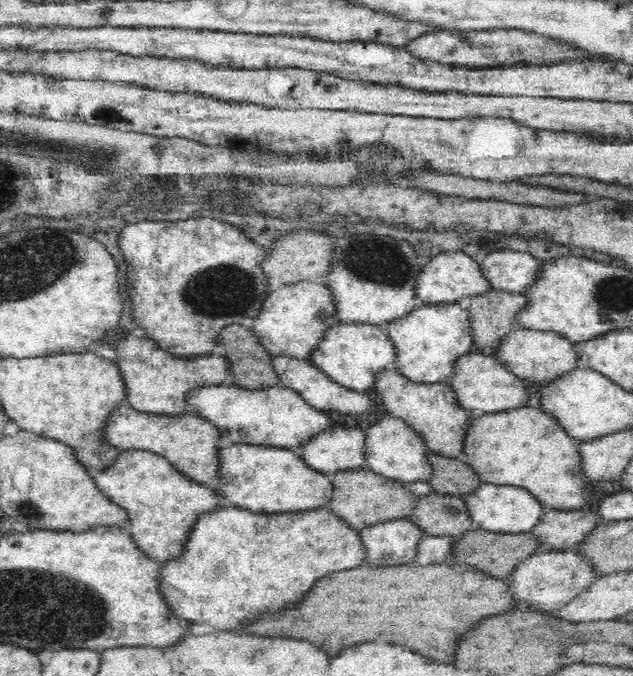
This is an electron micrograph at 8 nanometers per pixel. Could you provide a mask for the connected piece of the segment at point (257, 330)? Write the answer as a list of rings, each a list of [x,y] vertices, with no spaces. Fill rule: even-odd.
[[[322,279],[286,283],[284,287],[266,292],[251,330],[271,355],[307,359],[313,347],[321,341],[324,330],[337,322],[335,317],[332,293]]]

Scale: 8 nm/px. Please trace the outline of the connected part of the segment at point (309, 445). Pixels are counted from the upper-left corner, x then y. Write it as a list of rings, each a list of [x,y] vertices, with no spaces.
[[[324,428],[295,449],[304,464],[327,476],[363,467],[365,428]]]

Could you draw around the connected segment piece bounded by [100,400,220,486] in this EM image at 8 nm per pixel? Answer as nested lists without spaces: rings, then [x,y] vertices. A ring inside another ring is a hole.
[[[124,400],[104,420],[100,438],[119,451],[134,449],[159,454],[190,480],[200,484],[212,482],[216,486],[219,430],[209,420],[190,411],[180,415],[140,413]]]

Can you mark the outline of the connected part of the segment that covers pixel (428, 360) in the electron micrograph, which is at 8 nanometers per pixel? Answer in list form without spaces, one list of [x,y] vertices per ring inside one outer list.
[[[457,303],[422,305],[384,325],[392,341],[396,358],[393,365],[409,381],[425,384],[440,383],[452,374],[453,363],[471,353],[472,333],[469,332],[468,310]]]

